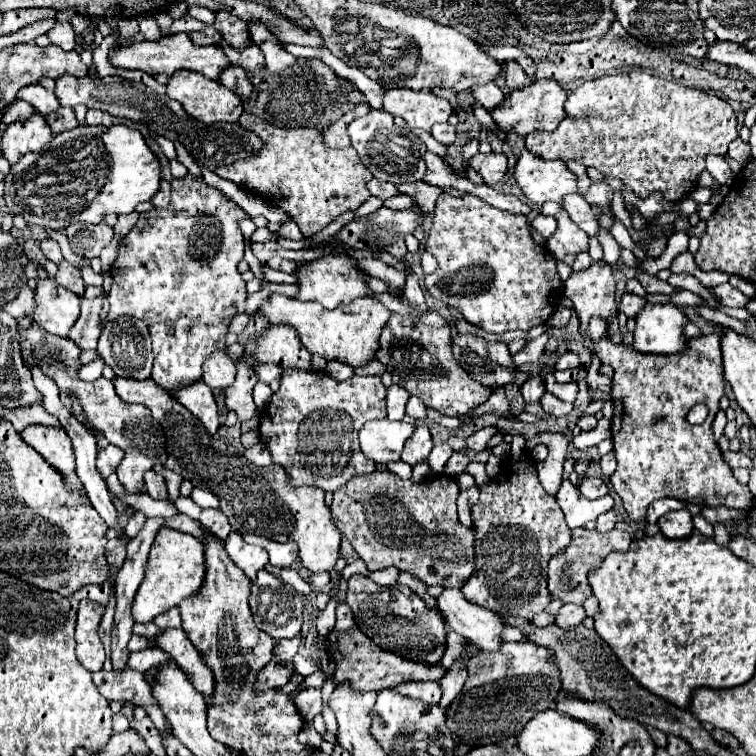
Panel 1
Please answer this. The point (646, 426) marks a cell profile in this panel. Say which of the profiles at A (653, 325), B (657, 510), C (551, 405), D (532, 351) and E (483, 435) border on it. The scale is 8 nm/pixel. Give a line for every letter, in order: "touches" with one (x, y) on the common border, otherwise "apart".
A: touches (659, 353)
B: touches (659, 499)
C: apart
D: apart
E: apart

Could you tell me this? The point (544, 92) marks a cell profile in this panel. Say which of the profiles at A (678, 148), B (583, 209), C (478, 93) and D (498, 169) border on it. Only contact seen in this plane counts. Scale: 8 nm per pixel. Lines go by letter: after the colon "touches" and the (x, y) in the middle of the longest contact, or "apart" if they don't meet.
A: touches (558, 124)
B: apart
C: touches (498, 105)
D: apart

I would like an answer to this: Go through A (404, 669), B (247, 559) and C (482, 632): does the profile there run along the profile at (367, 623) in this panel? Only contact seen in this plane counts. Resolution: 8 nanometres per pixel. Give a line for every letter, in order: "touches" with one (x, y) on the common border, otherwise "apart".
A: touches (380, 645)
B: apart
C: touches (442, 616)

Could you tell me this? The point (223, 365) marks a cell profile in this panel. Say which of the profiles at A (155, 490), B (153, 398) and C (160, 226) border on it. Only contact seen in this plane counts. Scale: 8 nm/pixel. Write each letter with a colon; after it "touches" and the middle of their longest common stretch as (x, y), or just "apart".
A: apart
B: apart
C: touches (206, 358)

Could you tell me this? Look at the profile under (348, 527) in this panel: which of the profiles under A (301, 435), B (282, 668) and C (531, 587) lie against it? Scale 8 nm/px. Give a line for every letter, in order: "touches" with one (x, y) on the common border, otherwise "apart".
A: touches (352, 478)
B: apart
C: touches (475, 556)

